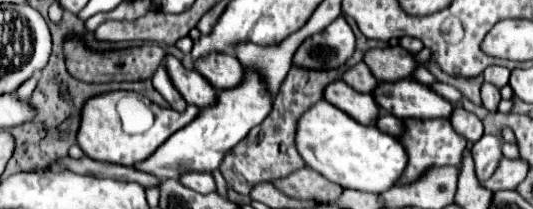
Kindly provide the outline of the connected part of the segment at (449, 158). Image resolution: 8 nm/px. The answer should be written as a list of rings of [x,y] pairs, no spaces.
[[[409,118],[403,120],[403,123],[407,126],[407,130],[399,138],[399,142],[405,146],[405,150],[409,154],[409,164],[407,164],[405,174],[399,180],[399,184],[413,182],[429,166],[457,166],[463,160],[463,152],[465,152],[467,142],[465,142],[463,136],[459,136],[453,130],[453,126],[448,119],[436,118],[423,122],[423,120]]]

